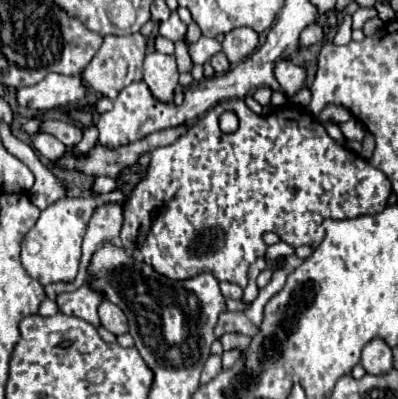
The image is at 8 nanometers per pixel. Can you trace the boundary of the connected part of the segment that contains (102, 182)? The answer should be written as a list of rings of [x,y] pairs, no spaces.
[[[96,177],[94,181],[94,191],[96,193],[108,193],[112,189],[116,189],[120,185],[120,179],[112,179],[112,177]]]

